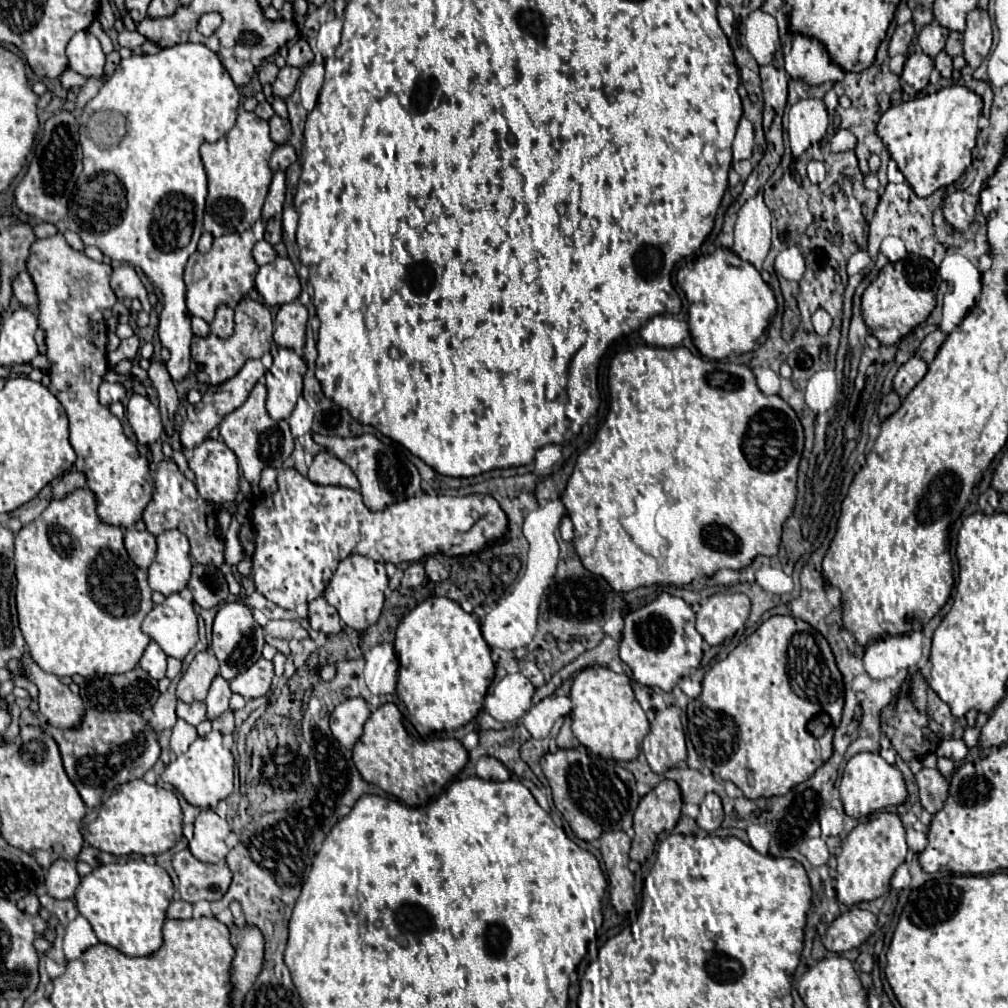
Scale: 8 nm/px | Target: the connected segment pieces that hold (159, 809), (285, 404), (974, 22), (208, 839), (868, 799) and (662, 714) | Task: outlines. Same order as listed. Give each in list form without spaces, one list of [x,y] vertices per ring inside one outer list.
[[[134,779],[120,785],[102,805],[88,811],[82,819],[80,833],[86,843],[112,855],[158,855],[182,839],[182,809],[174,791]]]
[[[276,347],[274,365],[266,373],[266,409],[272,419],[288,419],[294,411],[298,397],[302,395],[302,381],[308,365],[304,357],[292,349]]]
[[[976,7],[968,13],[964,31],[964,59],[970,67],[978,67],[992,47],[992,21],[988,11]]]
[[[206,809],[194,821],[194,837],[190,841],[190,851],[196,859],[204,863],[220,863],[228,855],[228,847],[224,843],[230,833],[230,825],[226,819],[218,817],[214,811]]]
[[[856,753],[844,767],[844,773],[842,773],[842,781],[840,781],[840,797],[842,797],[842,803],[844,803],[844,811],[858,819],[858,817],[864,817],[864,815],[870,815],[874,811],[880,811],[888,805],[900,805],[904,803],[904,799],[908,797],[908,791],[906,791],[906,783],[904,783],[904,777],[902,773],[898,771],[896,765],[890,765],[886,763],[880,753]]]
[[[666,707],[656,713],[650,733],[644,737],[644,755],[654,773],[666,773],[686,759],[686,737],[678,707]]]

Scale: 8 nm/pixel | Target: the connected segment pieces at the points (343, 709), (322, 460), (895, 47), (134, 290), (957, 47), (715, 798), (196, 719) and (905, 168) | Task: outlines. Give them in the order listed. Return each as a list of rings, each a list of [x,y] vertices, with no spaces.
[[[360,697],[346,699],[332,711],[330,729],[342,745],[352,749],[354,743],[360,739],[364,721],[368,717],[370,717],[370,711],[368,711],[368,705],[364,699],[360,699]]]
[[[320,451],[314,457],[314,461],[308,469],[308,479],[318,485],[342,485],[342,487],[350,487],[354,491],[360,489],[354,471],[344,461],[330,455],[328,451]]]
[[[908,21],[906,25],[898,27],[898,31],[892,35],[892,41],[890,41],[890,57],[898,53],[906,55],[908,45],[912,43],[912,37],[914,37],[914,21]]]
[[[120,263],[114,267],[114,273],[112,273],[112,281],[110,281],[114,293],[118,295],[118,299],[140,299],[142,309],[148,314],[152,310],[152,305],[146,299],[148,297],[148,291],[144,289],[140,277],[136,275],[134,267],[128,265],[128,263]]]
[[[952,31],[950,37],[948,37],[948,41],[946,41],[944,51],[946,51],[950,57],[954,57],[954,55],[962,55],[962,33]]]
[[[708,793],[700,805],[700,815],[696,819],[698,827],[704,831],[716,831],[724,819],[724,811],[720,797],[715,793]]]
[[[180,701],[176,707],[176,715],[188,721],[190,725],[200,725],[202,721],[206,721],[206,703],[204,701],[192,701],[192,703]]]
[[[950,85],[936,93],[892,105],[880,117],[878,135],[918,197],[928,197],[936,189],[958,181],[972,163],[980,115],[982,97],[964,85]]]

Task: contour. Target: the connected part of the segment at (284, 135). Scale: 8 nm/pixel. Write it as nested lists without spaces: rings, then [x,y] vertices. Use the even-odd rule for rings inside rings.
[[[274,115],[270,119],[270,137],[276,145],[284,145],[288,143],[292,131],[290,131],[290,121],[288,119],[280,119],[278,115]]]

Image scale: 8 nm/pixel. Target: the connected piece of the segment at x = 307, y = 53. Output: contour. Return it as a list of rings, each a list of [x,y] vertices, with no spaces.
[[[299,38],[294,46],[289,48],[286,64],[302,69],[314,58],[314,54],[304,38]]]

